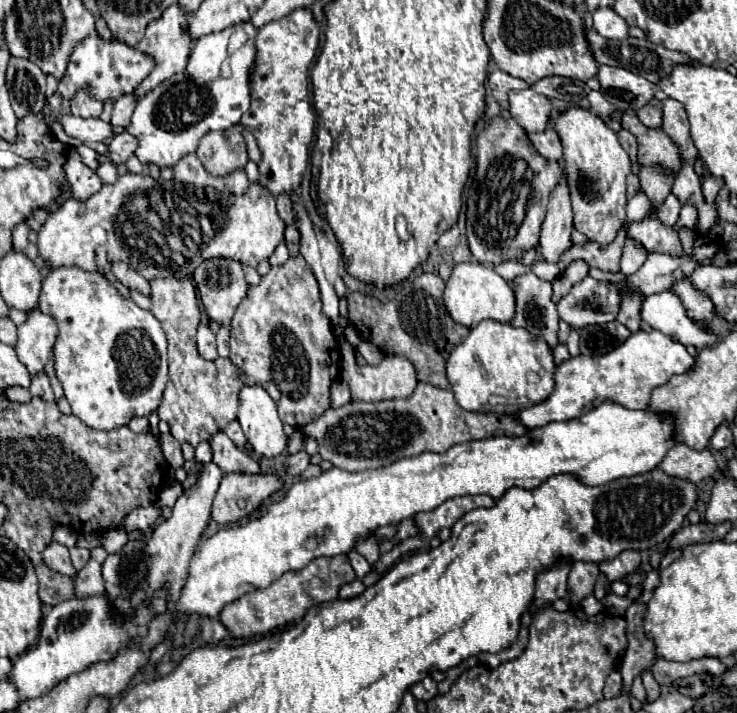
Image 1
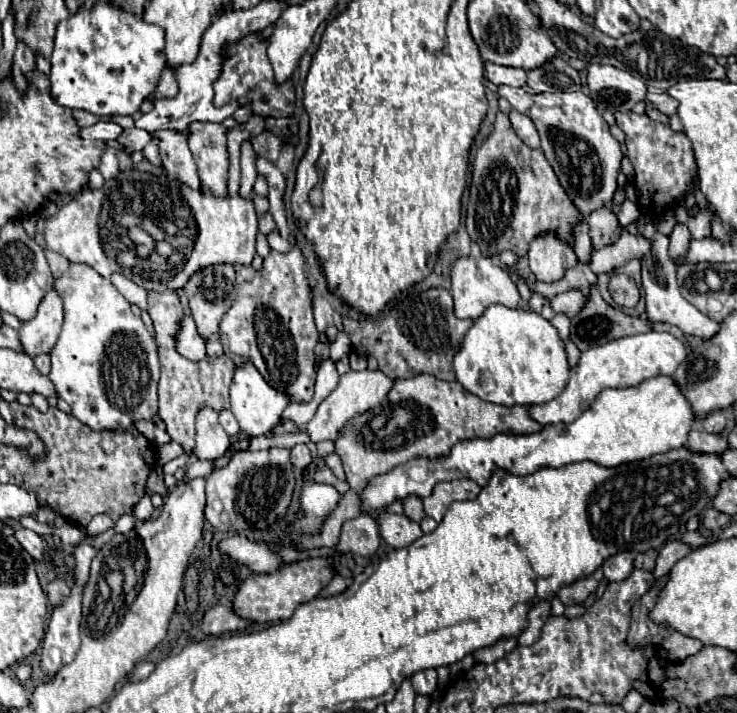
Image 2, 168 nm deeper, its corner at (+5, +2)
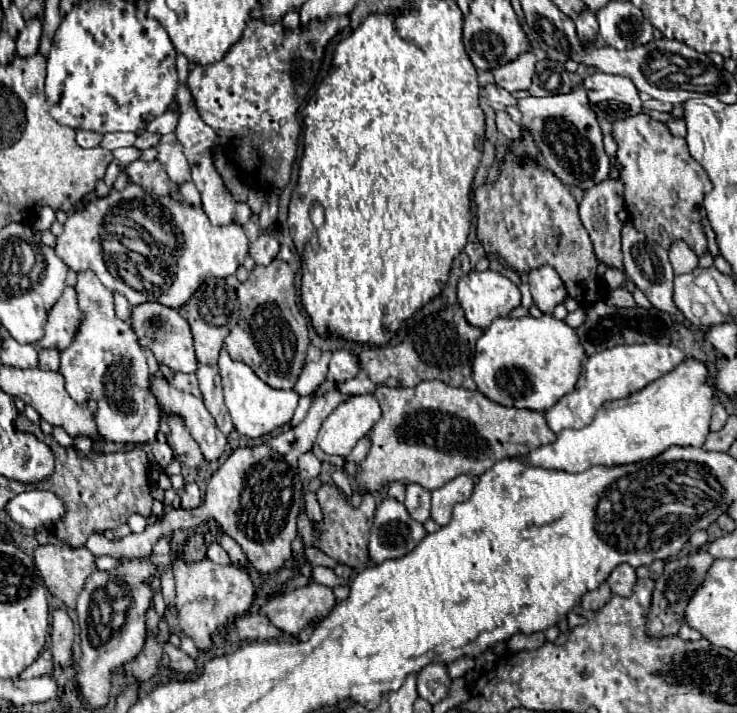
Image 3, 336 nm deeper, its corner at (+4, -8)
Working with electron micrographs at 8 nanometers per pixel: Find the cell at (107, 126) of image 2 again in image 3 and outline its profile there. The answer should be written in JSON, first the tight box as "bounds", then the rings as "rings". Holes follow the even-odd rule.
{"bounds":[100,132,138,150],"rings":[[[112,132],[112,134],[104,134],[104,140],[100,146],[106,150],[116,150],[122,146],[132,146],[136,138],[138,136],[134,132]]]}

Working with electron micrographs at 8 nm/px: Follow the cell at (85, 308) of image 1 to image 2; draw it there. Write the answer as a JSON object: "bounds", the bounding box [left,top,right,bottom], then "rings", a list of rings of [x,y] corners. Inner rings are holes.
{"bounds":[49,264,157,430],"rings":[[[71,264],[63,276],[53,280],[53,290],[59,290],[59,296],[63,298],[65,322],[59,340],[51,350],[49,380],[55,384],[57,396],[71,406],[71,414],[93,430],[125,430],[133,426],[133,422],[149,420],[157,414],[157,342],[141,316],[133,314],[119,290],[87,264]]]}

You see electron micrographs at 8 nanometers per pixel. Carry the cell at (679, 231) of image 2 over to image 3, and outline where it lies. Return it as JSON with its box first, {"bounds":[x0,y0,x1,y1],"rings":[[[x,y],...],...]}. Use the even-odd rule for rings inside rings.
{"bounds":[670,242,698,274],"rings":[[[676,242],[670,248],[670,262],[672,262],[674,274],[686,274],[698,266],[698,256],[688,248],[686,242]]]}

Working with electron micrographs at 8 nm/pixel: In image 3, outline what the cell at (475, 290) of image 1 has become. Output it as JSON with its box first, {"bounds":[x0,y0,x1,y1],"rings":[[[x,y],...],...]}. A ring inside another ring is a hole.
{"bounds":[458,270,520,328],"rings":[[[472,270],[470,274],[466,274],[458,282],[458,302],[464,308],[466,320],[472,326],[488,328],[488,324],[492,324],[492,320],[508,316],[516,306],[520,306],[520,290],[518,290],[518,286],[512,280],[508,280],[500,272],[492,272],[492,270],[478,272],[478,270]]]}

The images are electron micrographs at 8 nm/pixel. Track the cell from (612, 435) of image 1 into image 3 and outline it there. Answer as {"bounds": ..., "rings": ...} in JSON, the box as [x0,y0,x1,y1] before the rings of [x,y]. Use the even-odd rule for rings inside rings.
{"bounds":[526,358,716,472],"rings":[[[686,358],[684,364],[678,364],[672,372],[650,382],[640,392],[630,394],[628,398],[622,398],[622,400],[606,402],[594,416],[592,424],[588,424],[586,428],[562,430],[554,444],[540,446],[538,450],[530,452],[526,460],[542,468],[564,470],[564,472],[584,472],[590,466],[598,466],[598,464],[616,466],[616,464],[632,464],[632,462],[650,460],[674,444],[676,446],[702,446],[706,436],[710,434],[710,414],[712,414],[714,400],[716,400],[714,386],[710,384],[706,364],[696,358]]]}

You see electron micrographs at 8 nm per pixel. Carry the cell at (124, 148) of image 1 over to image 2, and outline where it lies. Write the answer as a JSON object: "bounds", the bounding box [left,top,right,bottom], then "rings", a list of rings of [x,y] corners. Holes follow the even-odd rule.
{"bounds":[117,128,151,154],"rings":[[[129,128],[129,130],[123,130],[123,134],[117,138],[117,142],[123,146],[123,150],[127,154],[131,154],[131,152],[143,150],[151,142],[151,134],[145,130],[139,130],[139,128]]]}

